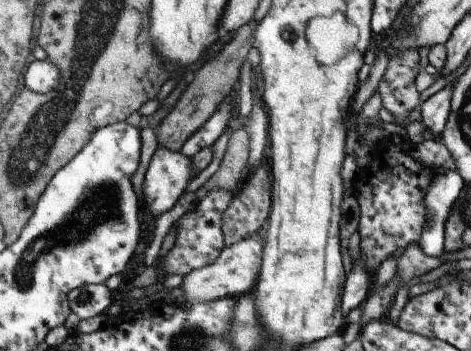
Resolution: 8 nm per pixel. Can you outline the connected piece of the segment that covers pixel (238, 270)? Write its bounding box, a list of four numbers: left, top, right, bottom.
[180,234,260,304]

